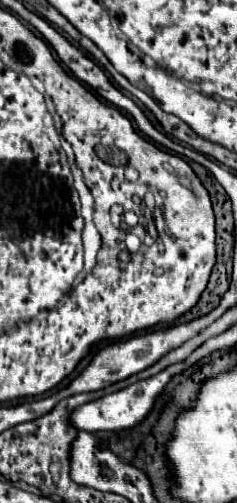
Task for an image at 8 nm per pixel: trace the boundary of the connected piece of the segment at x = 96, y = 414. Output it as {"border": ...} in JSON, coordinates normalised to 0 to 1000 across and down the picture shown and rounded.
{"border":[[[696,734],[679,738],[671,746],[637,750],[637,753],[612,753],[612,757],[586,757],[586,761],[561,761],[511,777],[485,777],[468,785],[443,785],[409,797],[384,797],[367,805],[342,805],[325,809],[308,821],[300,821],[300,841],[325,849],[325,853],[350,853],[350,857],[511,857],[511,853],[544,853],[544,849],[570,849],[586,845],[654,809],[654,797],[671,793],[671,785],[696,777],[705,761],[738,750],[738,734]]]}

